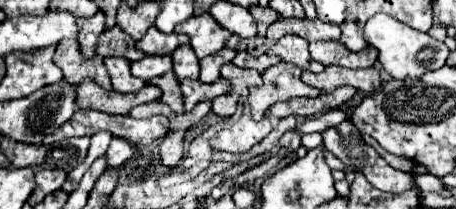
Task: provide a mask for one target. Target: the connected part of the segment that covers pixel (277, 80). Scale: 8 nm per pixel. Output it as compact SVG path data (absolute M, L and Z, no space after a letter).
M277 63L263 73L263 85L249 89L251 115L263 119L269 107L277 101L289 101L293 97L317 97L321 91L301 81L301 69L291 63Z

